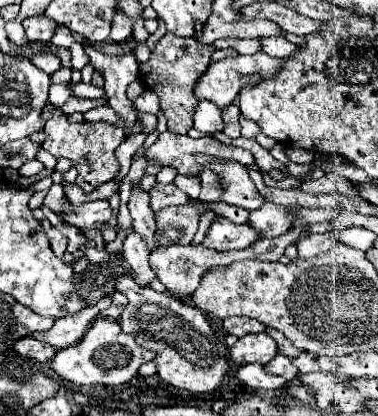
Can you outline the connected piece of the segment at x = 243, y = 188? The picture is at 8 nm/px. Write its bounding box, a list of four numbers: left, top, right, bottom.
[198,157,266,211]

